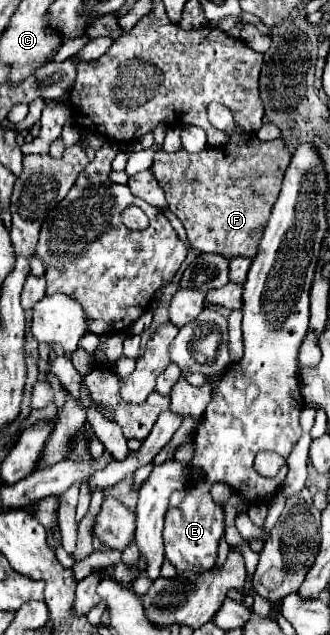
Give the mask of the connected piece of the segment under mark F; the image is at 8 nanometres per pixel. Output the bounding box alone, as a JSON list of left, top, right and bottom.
[151,127,291,257]

